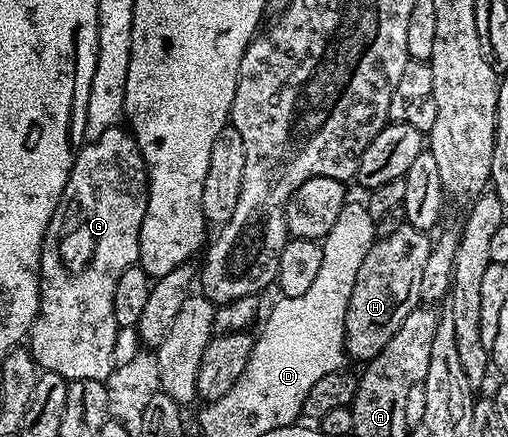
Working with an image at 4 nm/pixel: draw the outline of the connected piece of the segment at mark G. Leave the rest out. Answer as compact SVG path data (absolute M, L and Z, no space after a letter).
M115 127L83 146L82 150L77 150L68 183L42 240L42 254L38 260L38 313L28 334L28 348L39 370L60 375L68 383L105 382L116 365L114 348L118 345L120 330L112 311L112 299L120 275L137 262L148 192L146 160L138 150L133 133Z

